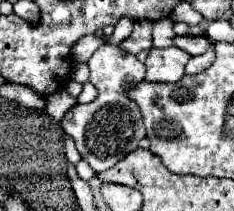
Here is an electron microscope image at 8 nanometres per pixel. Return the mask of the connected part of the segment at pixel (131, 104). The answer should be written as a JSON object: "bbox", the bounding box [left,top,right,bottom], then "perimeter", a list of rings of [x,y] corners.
{"bbox":[62,44,146,172],"perimeter":[[[114,44],[100,46],[92,58],[88,60],[90,66],[90,82],[96,86],[98,96],[90,104],[76,104],[72,106],[66,116],[62,118],[62,128],[76,140],[76,148],[84,160],[94,168],[94,172],[104,172],[112,168],[118,160],[138,148],[138,142],[146,136],[144,120],[140,116],[140,108],[136,102],[128,98],[126,88],[132,84],[144,82],[146,68],[136,56],[120,50]]]}

